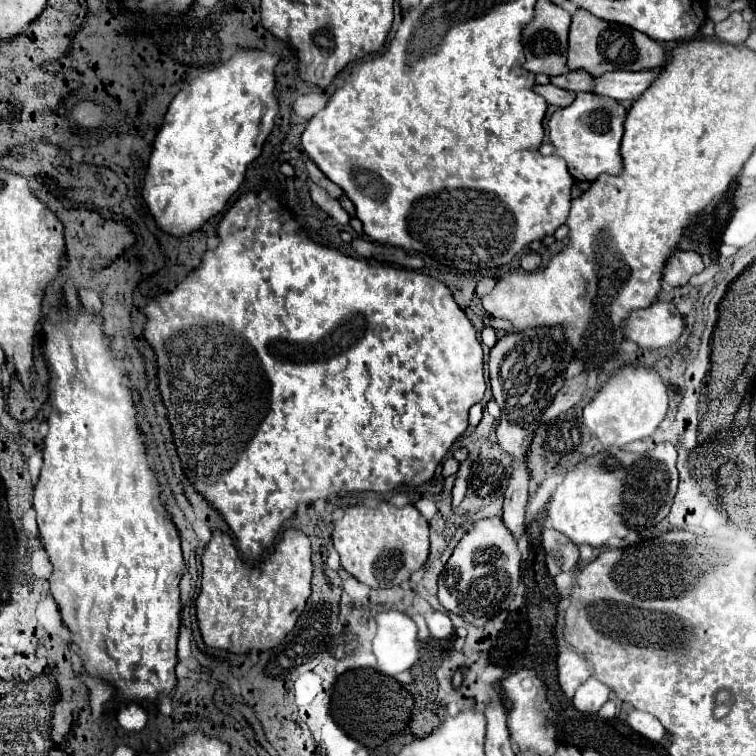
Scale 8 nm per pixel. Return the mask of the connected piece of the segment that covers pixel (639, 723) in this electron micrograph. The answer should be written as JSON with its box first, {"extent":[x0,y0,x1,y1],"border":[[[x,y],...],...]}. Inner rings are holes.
{"extent":[627,710,665,742],"border":[[[633,710],[627,716],[627,724],[641,736],[645,736],[651,742],[659,742],[665,736],[665,728],[663,724],[649,712],[641,712],[641,710]]]}

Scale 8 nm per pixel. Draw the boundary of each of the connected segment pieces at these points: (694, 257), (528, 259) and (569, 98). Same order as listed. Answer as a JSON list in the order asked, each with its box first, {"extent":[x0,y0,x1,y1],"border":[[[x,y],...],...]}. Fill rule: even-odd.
[{"extent":[663,250,703,286],"border":[[[675,250],[673,256],[669,256],[669,262],[665,262],[663,282],[667,282],[669,286],[683,286],[689,282],[693,274],[699,274],[701,270],[703,270],[703,260],[697,252]]]},{"extent":[519,252,541,270],"border":[[[529,252],[529,254],[521,256],[519,262],[521,262],[521,268],[523,270],[537,270],[541,266],[541,256],[535,254],[535,252]]]},{"extent":[533,84,575,108],"border":[[[535,84],[533,86],[533,92],[537,92],[539,96],[543,96],[547,100],[547,104],[553,104],[553,106],[559,106],[559,108],[569,106],[573,102],[573,98],[575,98],[575,94],[571,94],[569,90],[557,88],[553,84],[545,84],[545,86]]]}]

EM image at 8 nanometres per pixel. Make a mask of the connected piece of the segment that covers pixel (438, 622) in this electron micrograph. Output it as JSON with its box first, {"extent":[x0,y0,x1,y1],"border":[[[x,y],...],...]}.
{"extent":[425,612,453,638],"border":[[[431,612],[425,618],[427,618],[427,626],[429,626],[429,632],[433,638],[449,638],[453,634],[453,624],[447,614]]]}

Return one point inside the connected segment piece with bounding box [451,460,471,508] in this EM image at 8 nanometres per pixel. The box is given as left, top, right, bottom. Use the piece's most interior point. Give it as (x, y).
(460, 488)

